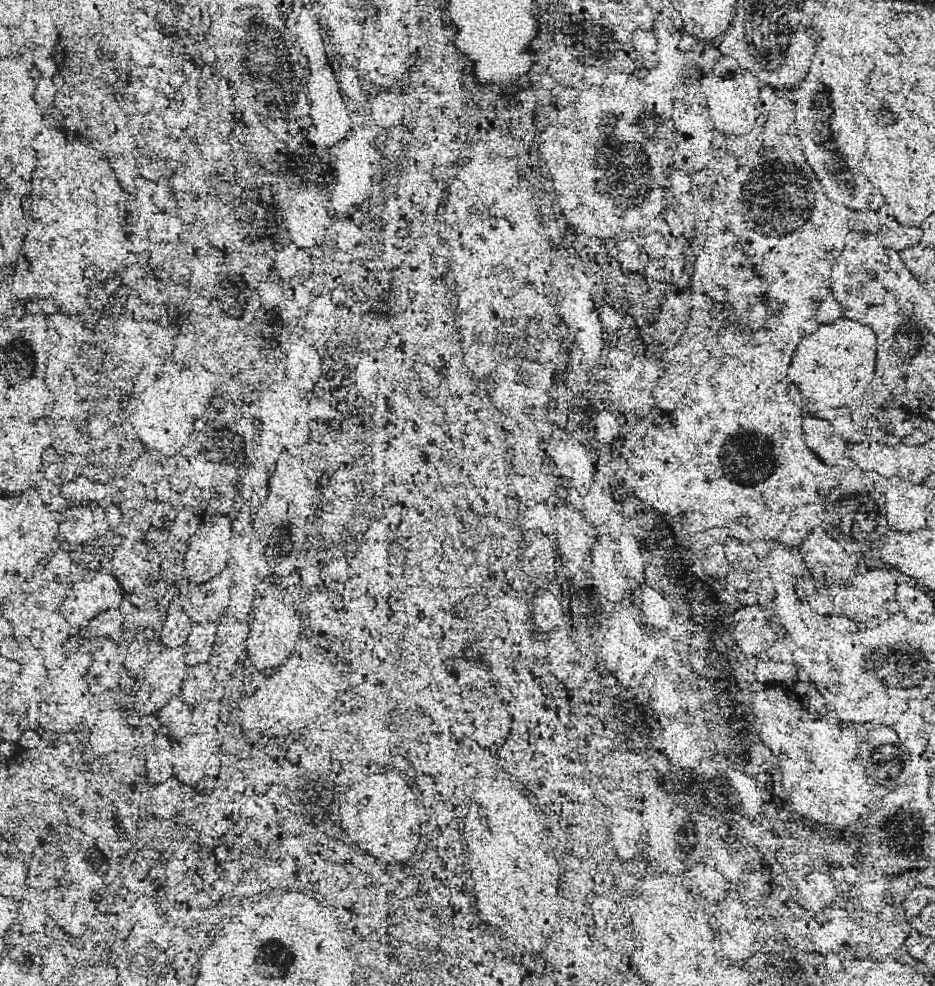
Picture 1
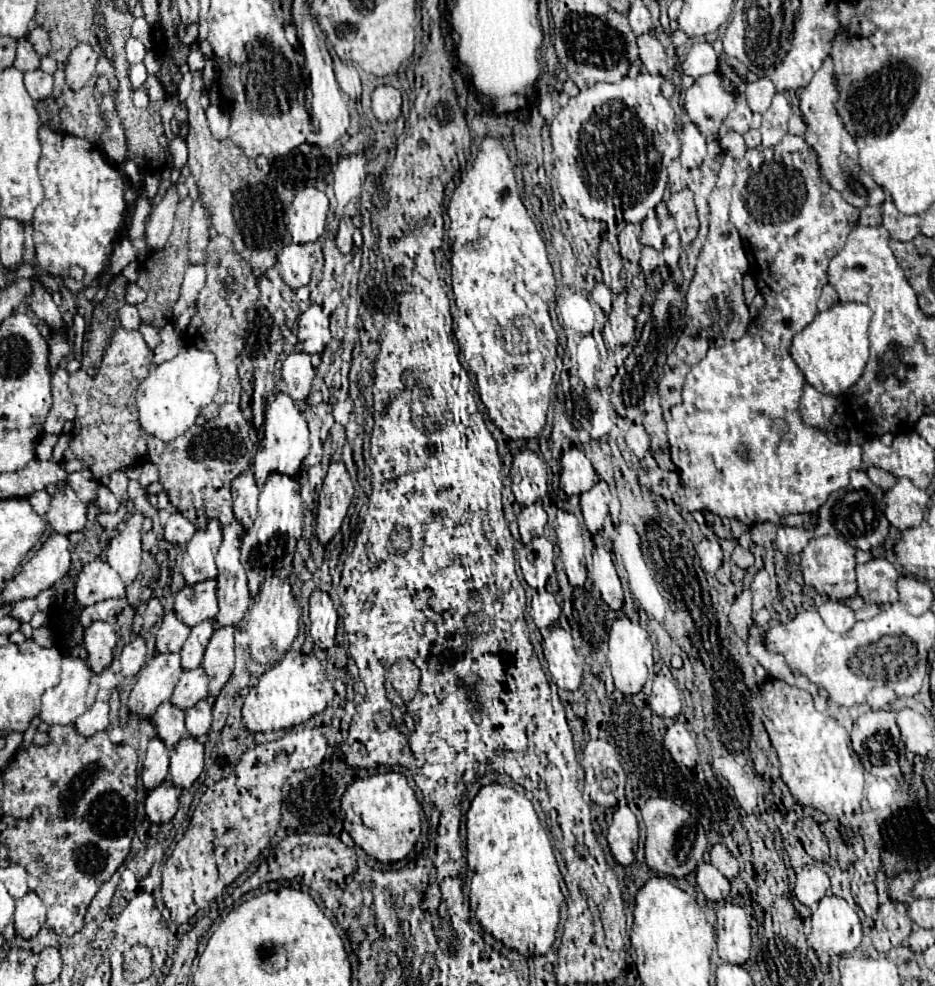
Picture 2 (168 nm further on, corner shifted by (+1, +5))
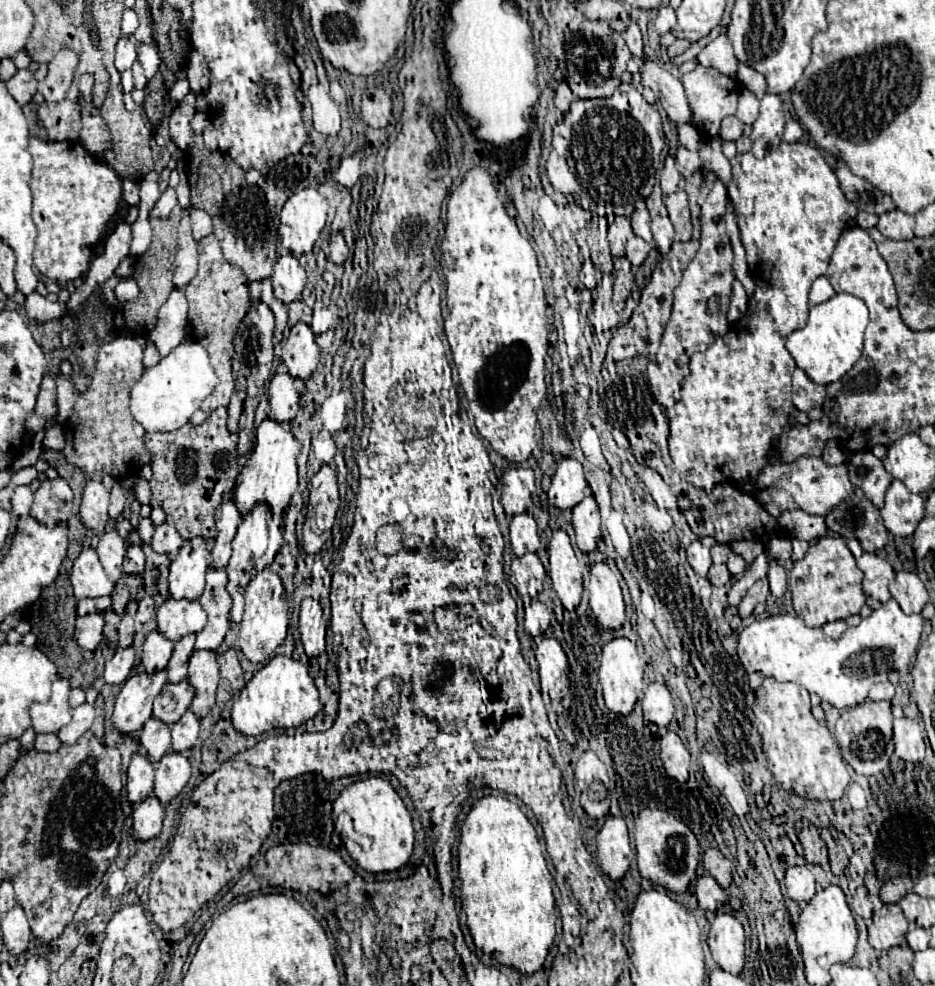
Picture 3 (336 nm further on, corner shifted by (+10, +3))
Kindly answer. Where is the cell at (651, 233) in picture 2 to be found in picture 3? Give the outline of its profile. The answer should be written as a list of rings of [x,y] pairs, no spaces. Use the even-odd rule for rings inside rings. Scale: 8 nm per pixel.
[[[642,200],[636,204],[636,210],[634,210],[634,214],[630,216],[630,220],[632,220],[632,230],[634,230],[634,234],[642,236],[646,242],[652,242],[650,214],[648,214],[648,208],[646,208],[646,204],[644,204]]]

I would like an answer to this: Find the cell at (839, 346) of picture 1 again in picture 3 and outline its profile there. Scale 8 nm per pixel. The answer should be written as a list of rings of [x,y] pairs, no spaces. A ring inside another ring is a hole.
[[[840,292],[834,294],[828,302],[816,304],[810,308],[810,318],[804,328],[794,330],[786,338],[786,348],[796,360],[796,366],[802,368],[816,384],[830,384],[840,380],[862,356],[862,338],[868,326],[868,308],[864,300]]]

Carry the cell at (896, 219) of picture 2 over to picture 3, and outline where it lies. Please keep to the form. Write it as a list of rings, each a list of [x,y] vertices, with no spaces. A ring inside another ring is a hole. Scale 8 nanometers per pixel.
[[[894,210],[880,216],[880,222],[876,228],[892,240],[912,240],[914,238],[914,216]]]

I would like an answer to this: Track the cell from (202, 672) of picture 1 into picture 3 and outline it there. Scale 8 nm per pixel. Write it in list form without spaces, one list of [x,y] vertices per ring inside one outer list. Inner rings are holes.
[[[182,680],[178,684],[164,684],[162,692],[154,700],[154,718],[174,724],[182,718],[182,714],[190,708],[194,698],[194,688],[188,680]]]

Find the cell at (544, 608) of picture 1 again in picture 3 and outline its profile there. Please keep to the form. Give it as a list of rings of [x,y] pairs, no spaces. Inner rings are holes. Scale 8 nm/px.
[[[532,600],[530,604],[524,606],[524,610],[526,610],[526,622],[524,622],[526,632],[530,636],[544,634],[548,630],[548,626],[550,626],[550,616],[552,616],[550,608],[546,604],[542,604],[542,602]]]

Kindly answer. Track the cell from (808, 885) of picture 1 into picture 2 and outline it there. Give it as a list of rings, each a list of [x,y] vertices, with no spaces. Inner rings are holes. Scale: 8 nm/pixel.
[[[809,864],[797,872],[797,882],[795,882],[793,892],[801,904],[815,906],[827,894],[829,888],[831,888],[831,884],[829,884],[827,872]]]

